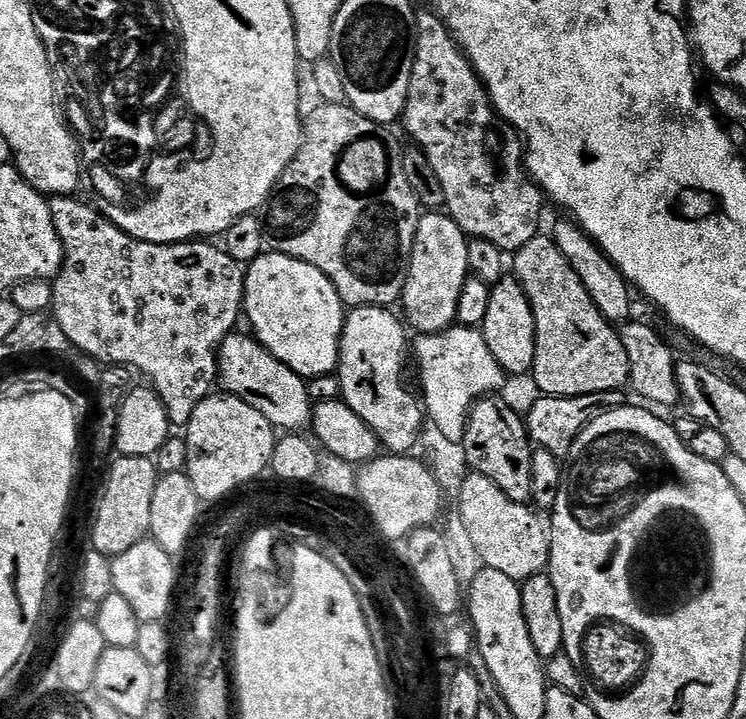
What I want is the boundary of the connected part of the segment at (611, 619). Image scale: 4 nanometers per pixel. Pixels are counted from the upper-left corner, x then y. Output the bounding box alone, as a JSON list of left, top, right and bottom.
[574,616,655,702]

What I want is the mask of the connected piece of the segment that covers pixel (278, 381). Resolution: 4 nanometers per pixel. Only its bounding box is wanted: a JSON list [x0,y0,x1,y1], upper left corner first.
[218,334,314,430]

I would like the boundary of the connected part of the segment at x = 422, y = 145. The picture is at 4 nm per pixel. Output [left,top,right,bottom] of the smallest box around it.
[402,10,546,254]

